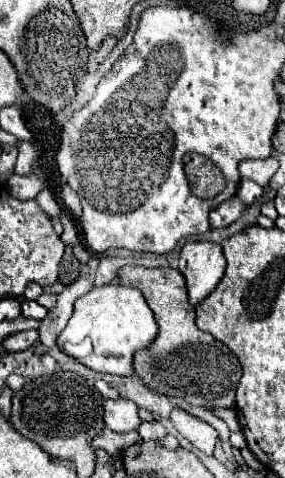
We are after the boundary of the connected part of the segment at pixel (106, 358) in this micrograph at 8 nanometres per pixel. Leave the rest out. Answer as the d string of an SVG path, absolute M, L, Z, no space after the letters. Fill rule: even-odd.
M108 284L92 288L76 300L74 314L58 336L58 346L80 364L116 376L134 374L134 354L148 350L158 336L156 318L138 288Z

